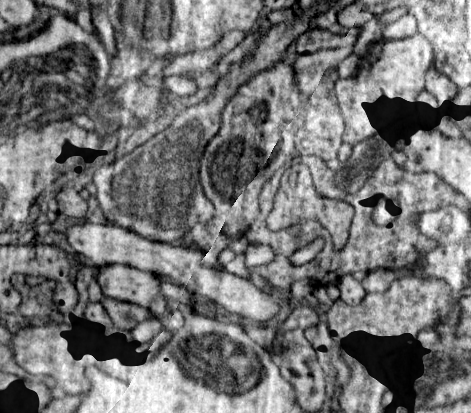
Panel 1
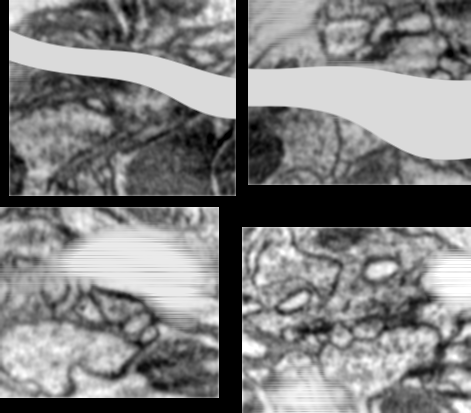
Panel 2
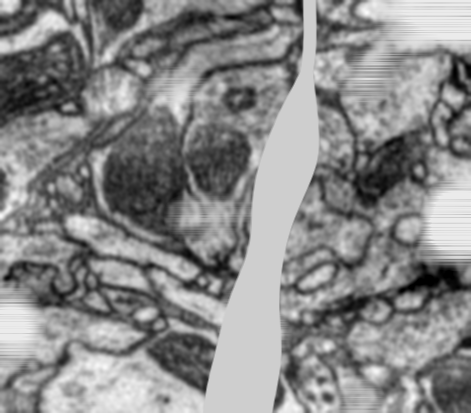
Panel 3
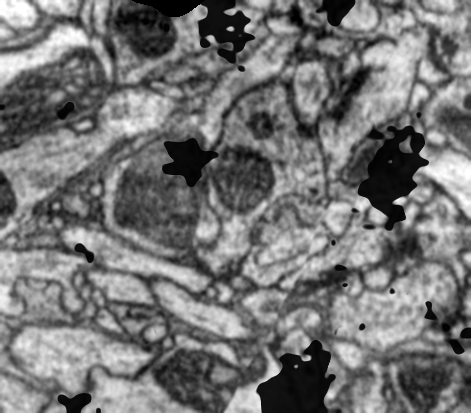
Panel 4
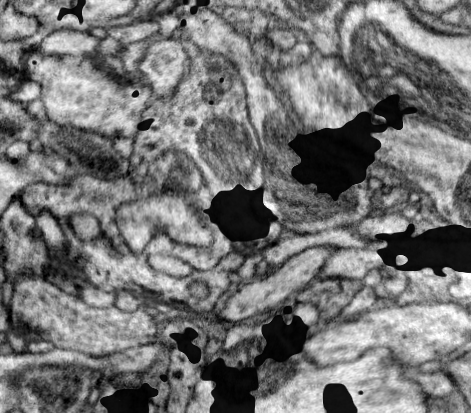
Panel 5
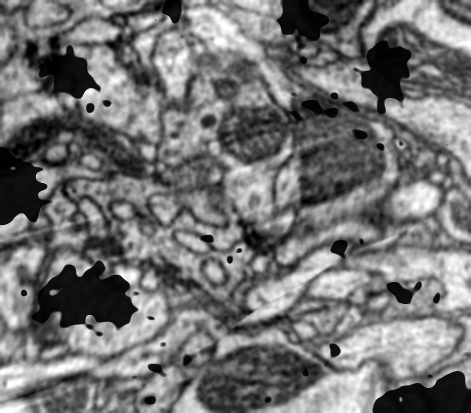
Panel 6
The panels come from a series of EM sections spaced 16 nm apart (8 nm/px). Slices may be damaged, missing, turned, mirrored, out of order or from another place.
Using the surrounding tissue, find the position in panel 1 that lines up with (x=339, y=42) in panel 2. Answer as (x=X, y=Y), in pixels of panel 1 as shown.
(x=310, y=78)

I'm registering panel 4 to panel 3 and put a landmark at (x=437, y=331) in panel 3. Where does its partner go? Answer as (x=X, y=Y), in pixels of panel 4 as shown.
(x=403, y=312)

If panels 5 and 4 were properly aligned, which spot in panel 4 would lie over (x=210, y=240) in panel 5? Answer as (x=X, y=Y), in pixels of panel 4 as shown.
(x=260, y=261)

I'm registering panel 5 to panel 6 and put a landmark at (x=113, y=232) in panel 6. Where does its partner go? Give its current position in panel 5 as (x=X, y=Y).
(x=75, y=253)

